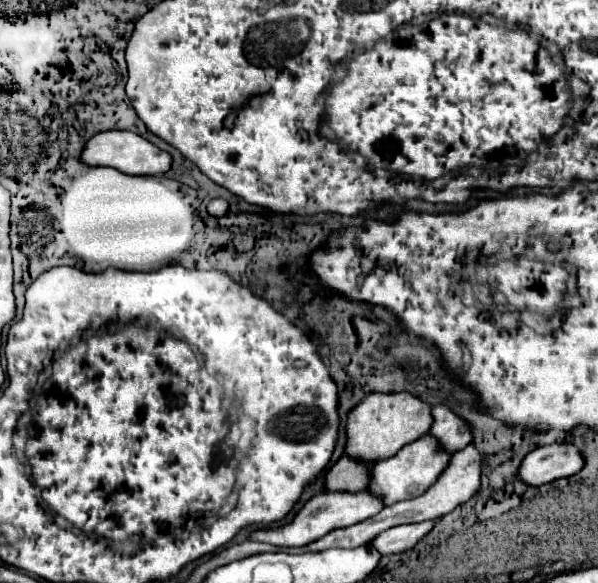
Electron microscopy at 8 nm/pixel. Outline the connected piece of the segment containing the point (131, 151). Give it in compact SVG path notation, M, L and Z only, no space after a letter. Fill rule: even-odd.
M104 131L94 135L94 139L86 143L86 151L82 151L82 161L92 167L114 167L128 175L164 175L172 167L172 155L168 151L158 149L132 131Z

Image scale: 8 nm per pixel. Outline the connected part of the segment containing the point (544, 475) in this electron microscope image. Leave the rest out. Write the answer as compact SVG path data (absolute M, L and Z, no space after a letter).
M572 445L538 447L524 457L518 469L518 479L526 485L540 487L560 477L570 477L582 469L582 457Z

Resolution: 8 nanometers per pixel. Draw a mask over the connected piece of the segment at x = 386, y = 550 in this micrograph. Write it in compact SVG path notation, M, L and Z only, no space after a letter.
M434 521L426 523L412 523L412 525L402 525L402 527L392 527L390 531L382 531L376 539L370 541L370 547L376 547L380 555L392 555L392 553L402 553L406 549L412 549L416 541L426 535L432 529Z

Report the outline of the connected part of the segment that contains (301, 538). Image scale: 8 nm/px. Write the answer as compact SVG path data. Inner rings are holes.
M364 491L364 493L322 493L322 495L308 499L290 523L284 523L280 527L272 527L272 529L252 531L250 539L270 543L270 545L280 545L280 547L302 547L302 545L308 545L308 543L324 537L326 533L330 533L334 529L342 529L342 527L360 523L360 521L368 519L370 515L376 515L380 509L382 509L382 503L378 499L374 499L368 491Z

